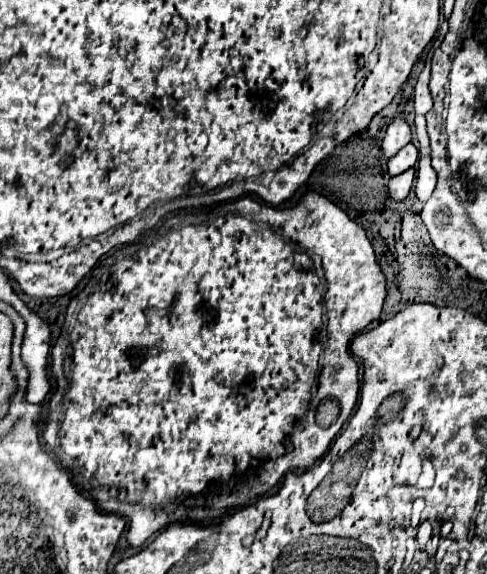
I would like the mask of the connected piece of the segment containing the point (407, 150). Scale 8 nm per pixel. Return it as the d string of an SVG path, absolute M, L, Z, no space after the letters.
M408 143L394 157L390 157L390 161L388 161L388 173L390 175L398 175L398 173L414 167L416 161L418 161L418 149L416 149L414 143Z

